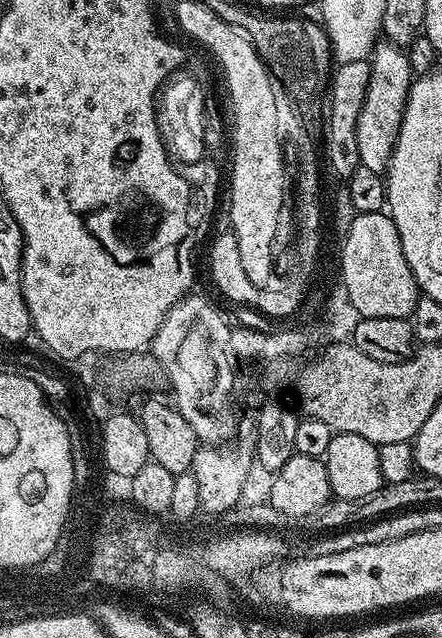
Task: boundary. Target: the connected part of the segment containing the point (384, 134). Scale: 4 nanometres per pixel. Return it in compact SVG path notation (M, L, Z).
M378 42L369 57L370 77L364 106L360 106L360 116L356 118L356 150L358 163L368 166L368 170L385 173L390 164L394 143L398 137L398 127L406 109L406 99L416 73L410 67L409 55L397 44Z

